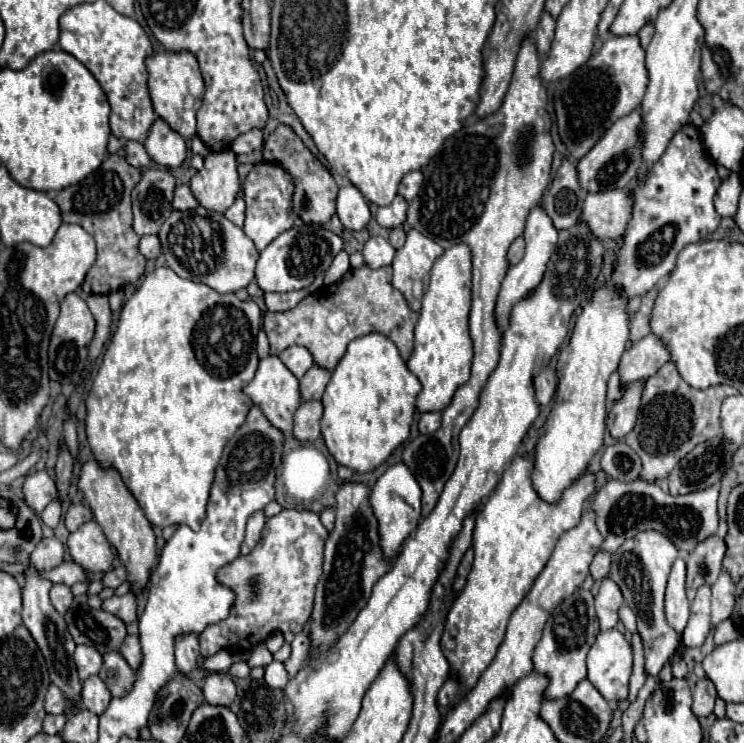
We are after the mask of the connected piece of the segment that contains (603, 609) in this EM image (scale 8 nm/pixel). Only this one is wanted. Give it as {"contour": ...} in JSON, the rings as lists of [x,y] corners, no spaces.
{"contour":[[[610,578],[602,580],[600,592],[596,594],[596,616],[600,630],[610,630],[618,624],[618,608],[624,604],[622,592]]]}

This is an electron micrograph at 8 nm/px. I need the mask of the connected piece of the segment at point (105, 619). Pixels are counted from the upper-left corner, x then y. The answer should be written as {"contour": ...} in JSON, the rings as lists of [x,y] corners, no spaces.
{"contour":[[[72,604],[66,612],[68,632],[76,644],[86,644],[96,648],[100,654],[114,652],[126,638],[126,624],[120,622],[114,614],[100,610],[90,610],[88,604]]]}

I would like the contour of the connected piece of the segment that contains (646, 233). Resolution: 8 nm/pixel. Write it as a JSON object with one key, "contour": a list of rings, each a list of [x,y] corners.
{"contour":[[[692,124],[682,126],[676,136],[670,140],[664,156],[648,170],[642,186],[636,190],[636,200],[634,200],[634,216],[626,228],[624,236],[624,248],[620,250],[618,266],[616,272],[612,274],[612,282],[622,286],[626,296],[640,296],[646,294],[650,288],[654,288],[658,282],[666,278],[676,266],[676,256],[678,252],[694,242],[704,240],[712,232],[718,230],[720,224],[720,214],[714,210],[712,198],[720,186],[720,176],[716,172],[716,164],[704,156],[704,144],[700,138],[700,130]]]}

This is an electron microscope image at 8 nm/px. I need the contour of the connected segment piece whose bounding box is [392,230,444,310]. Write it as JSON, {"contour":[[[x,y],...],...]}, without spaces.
{"contour":[[[410,230],[406,244],[400,250],[396,250],[392,262],[392,284],[404,294],[410,308],[420,310],[424,284],[428,284],[430,268],[442,252],[444,250],[436,242],[432,242],[418,230]]]}

